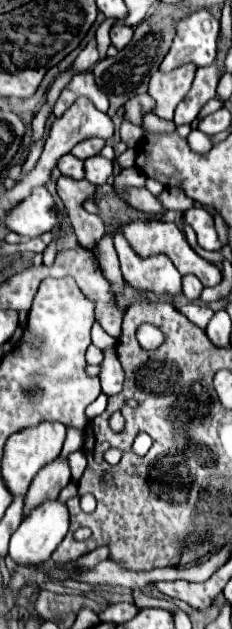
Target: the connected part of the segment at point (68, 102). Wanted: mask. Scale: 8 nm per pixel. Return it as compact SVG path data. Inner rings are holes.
M92 72L88 74L76 74L72 76L72 80L68 82L68 86L62 90L56 106L54 106L54 116L62 116L80 96L86 96L98 110L106 112L108 110L108 98L106 94L96 86Z

